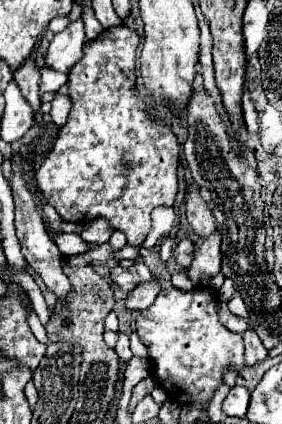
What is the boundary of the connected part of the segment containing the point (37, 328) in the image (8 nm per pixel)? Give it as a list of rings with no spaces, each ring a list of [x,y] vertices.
[[[31,310],[31,313],[29,313],[28,323],[32,333],[35,335],[39,342],[45,344],[46,346],[51,344],[50,339],[47,337],[45,327],[42,325],[33,310]]]

